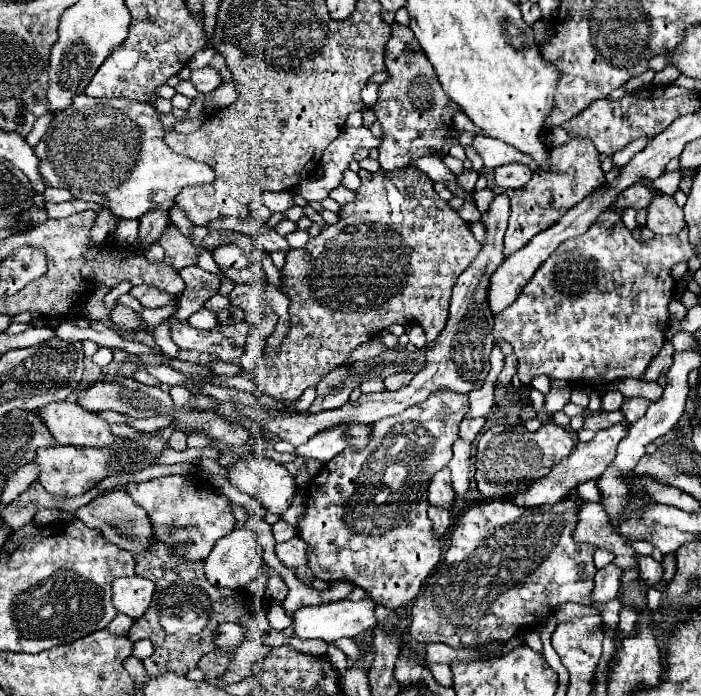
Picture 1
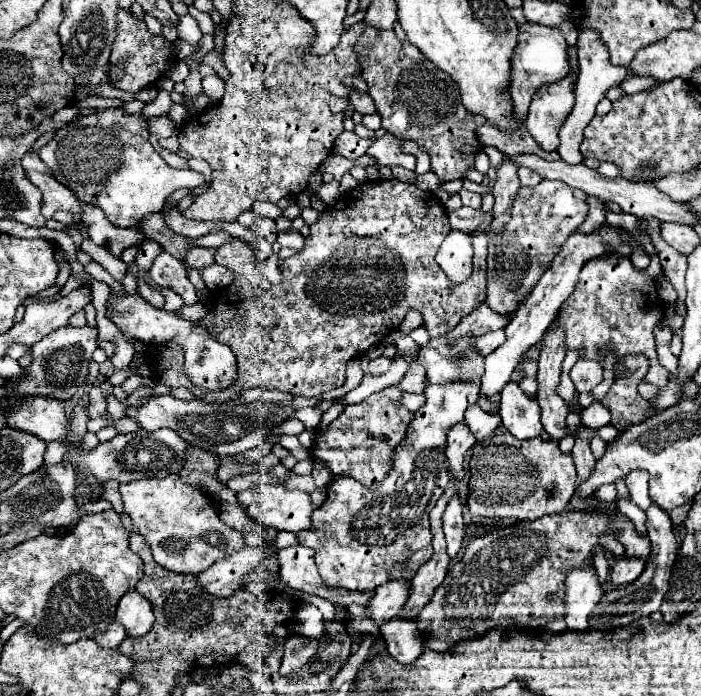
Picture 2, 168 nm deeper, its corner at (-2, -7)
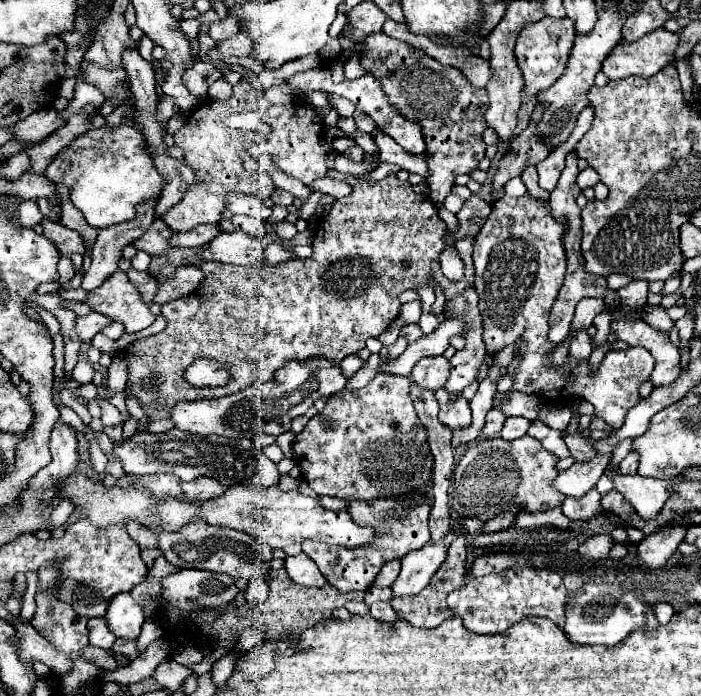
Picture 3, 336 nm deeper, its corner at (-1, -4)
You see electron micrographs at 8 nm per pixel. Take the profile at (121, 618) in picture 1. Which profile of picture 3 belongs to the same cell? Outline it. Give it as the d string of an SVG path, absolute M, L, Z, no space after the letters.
M93 618L87 622L87 630L89 630L89 644L95 648L103 648L103 650L111 650L113 642L115 642L115 634L109 630L109 624L105 618Z

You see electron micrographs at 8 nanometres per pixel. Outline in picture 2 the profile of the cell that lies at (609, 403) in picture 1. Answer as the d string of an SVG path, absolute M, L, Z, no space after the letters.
M594 401L590 407L582 411L582 423L590 429L604 427L610 423L610 411L600 401Z

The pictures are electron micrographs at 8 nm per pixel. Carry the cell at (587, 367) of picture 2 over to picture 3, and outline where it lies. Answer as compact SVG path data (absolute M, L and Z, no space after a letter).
M585 330L573 334L573 340L569 342L569 354L573 356L573 360L585 360L589 358L589 354L593 352L593 346L591 346L591 338Z

